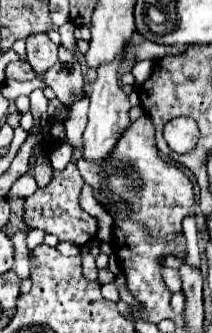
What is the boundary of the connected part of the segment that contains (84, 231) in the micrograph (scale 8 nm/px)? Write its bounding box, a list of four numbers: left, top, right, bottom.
[23,163,97,245]

